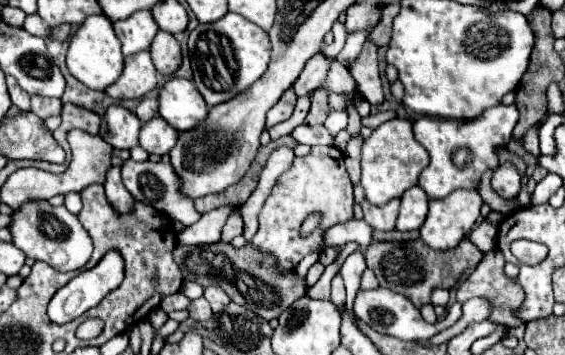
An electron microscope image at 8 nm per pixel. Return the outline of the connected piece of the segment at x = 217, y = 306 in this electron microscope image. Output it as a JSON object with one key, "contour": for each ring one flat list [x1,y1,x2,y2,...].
{"contour":[[209,286,205,290,205,298,209,300,215,314,219,314,219,310,223,310,223,306,227,306,231,302,231,298,219,286]]}

